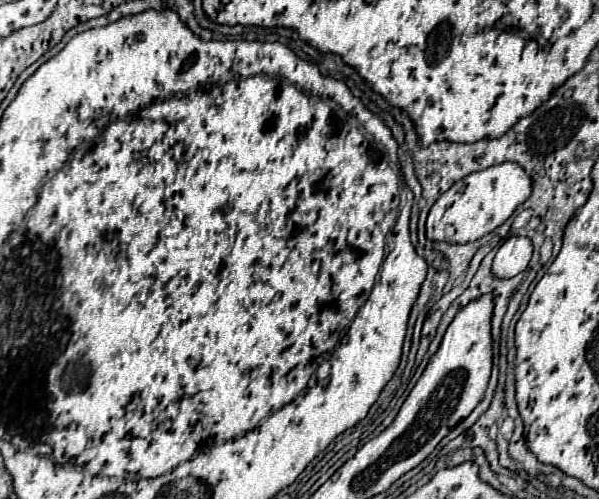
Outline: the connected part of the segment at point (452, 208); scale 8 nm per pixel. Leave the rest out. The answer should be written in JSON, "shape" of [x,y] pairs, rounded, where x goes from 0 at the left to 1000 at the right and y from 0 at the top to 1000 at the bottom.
{"shape":[[[836,327],[806,343],[786,347],[770,363],[756,367],[716,423],[713,435],[713,479],[743,487],[783,487],[820,467],[840,451],[856,423],[876,407],[886,391],[886,355],[863,327]]]}

